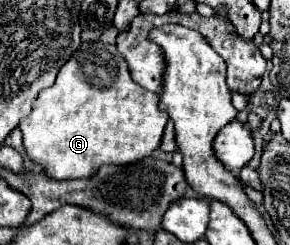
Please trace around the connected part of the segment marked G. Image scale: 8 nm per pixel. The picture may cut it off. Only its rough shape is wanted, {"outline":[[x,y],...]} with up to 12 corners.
{"outline":[[81,43],[19,125],[49,179],[149,157],[169,115]]}

